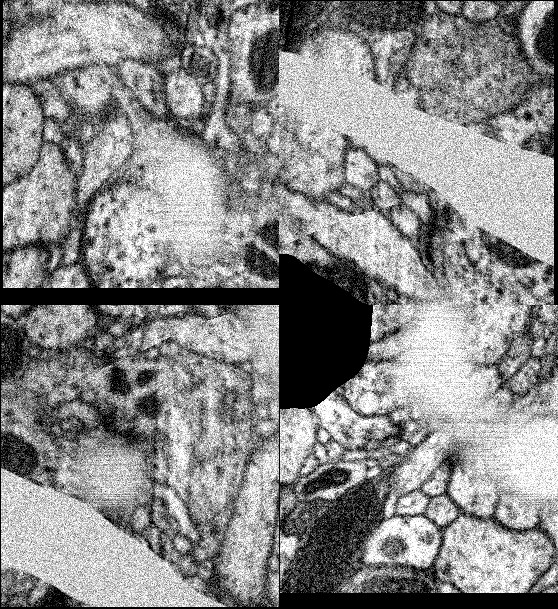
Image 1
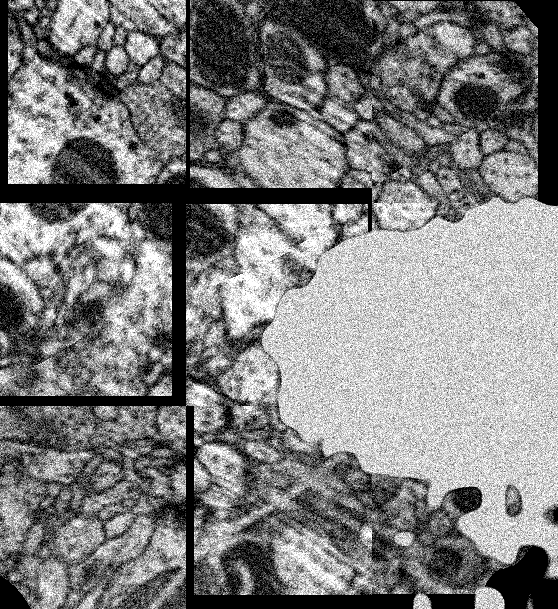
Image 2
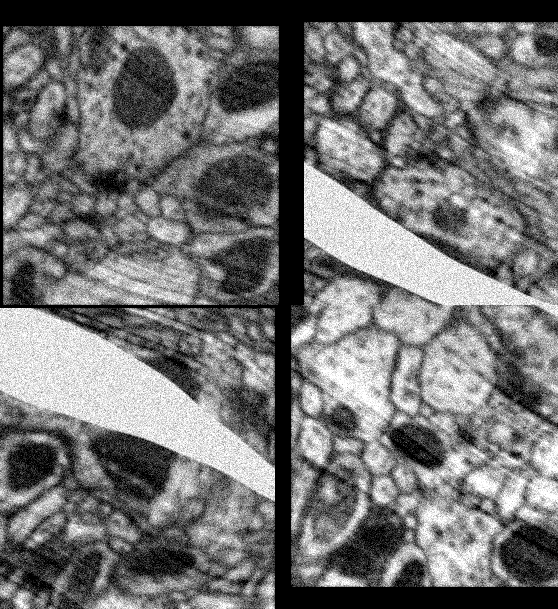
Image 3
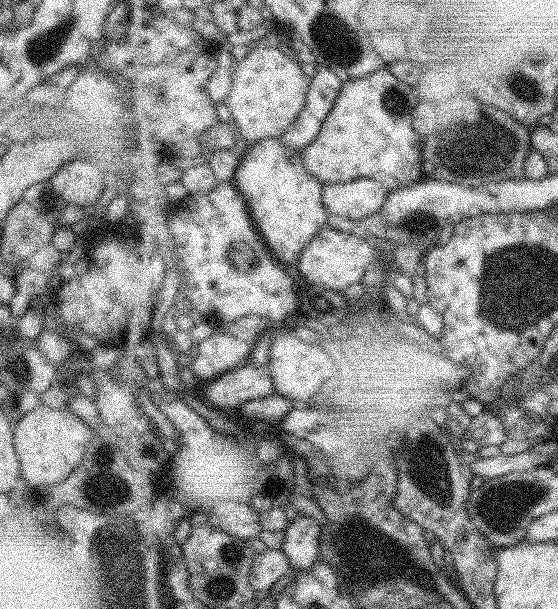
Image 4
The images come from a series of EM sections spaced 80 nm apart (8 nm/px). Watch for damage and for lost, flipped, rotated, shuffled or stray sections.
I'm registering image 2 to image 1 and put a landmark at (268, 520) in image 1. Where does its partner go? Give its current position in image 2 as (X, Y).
(11, 436)

